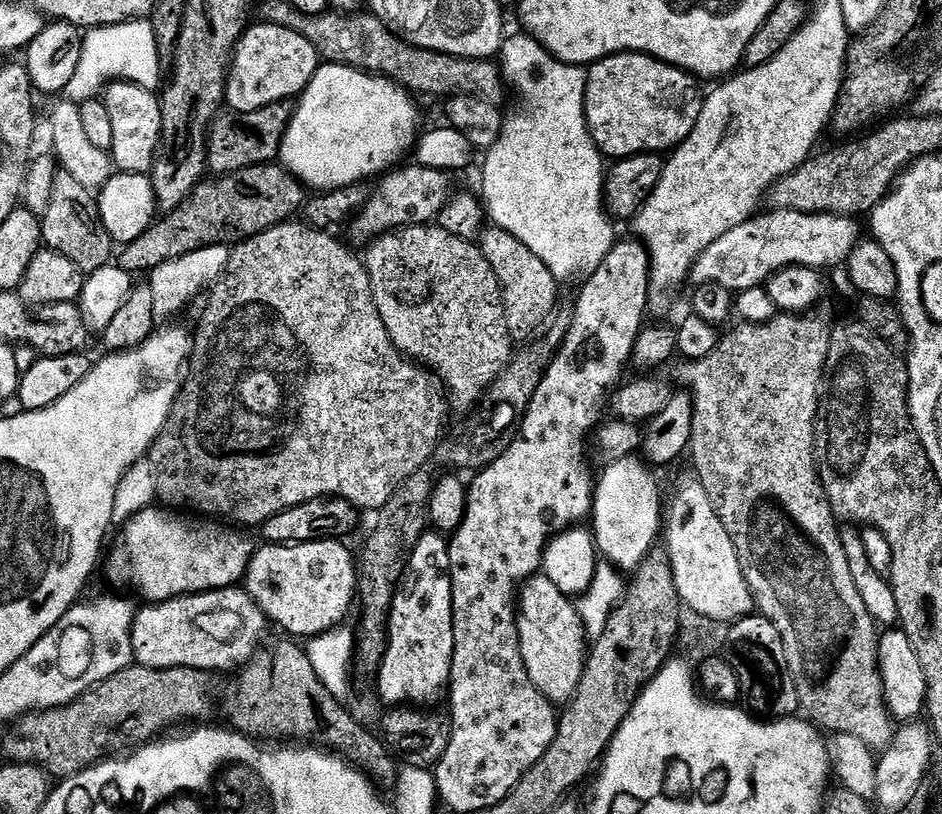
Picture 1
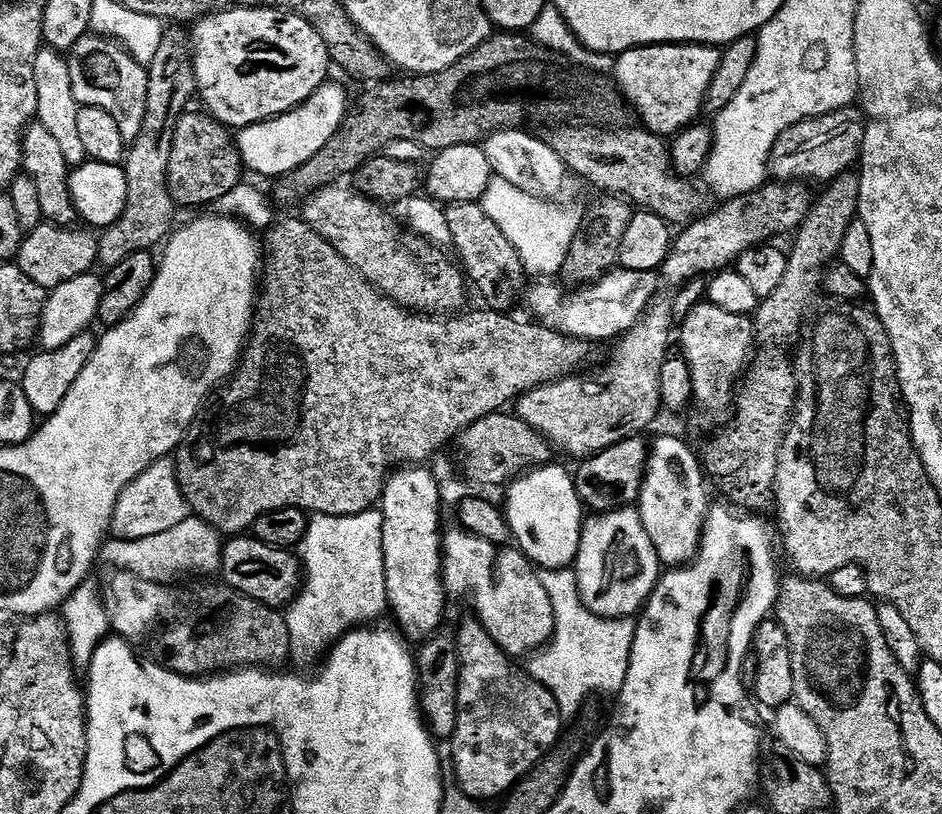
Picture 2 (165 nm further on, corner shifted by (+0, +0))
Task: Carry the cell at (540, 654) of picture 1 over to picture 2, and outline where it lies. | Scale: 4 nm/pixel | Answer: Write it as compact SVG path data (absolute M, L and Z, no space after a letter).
M459 526L442 536L442 579L449 597L472 596L479 623L513 658L527 657L552 639L554 612L550 596L542 586L537 565L519 547L492 544Z

